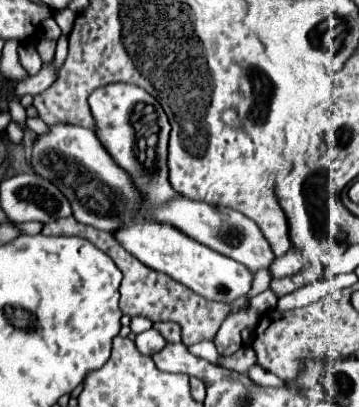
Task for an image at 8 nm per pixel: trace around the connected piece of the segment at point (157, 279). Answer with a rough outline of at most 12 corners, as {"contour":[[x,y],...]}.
{"contour":[[75,217],[43,235],[91,241],[123,273],[121,311],[175,321],[187,347],[213,341],[231,305],[201,299]]}

